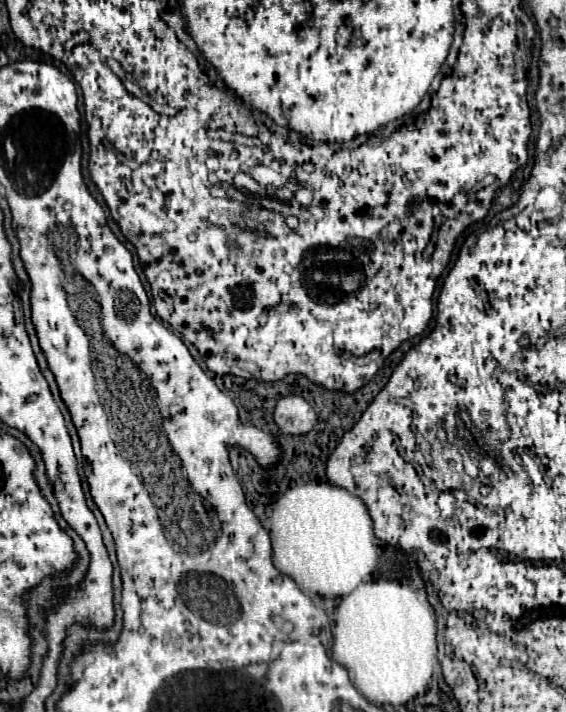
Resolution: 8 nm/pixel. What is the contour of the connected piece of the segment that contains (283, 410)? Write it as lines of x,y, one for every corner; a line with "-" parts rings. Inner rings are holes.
291,394
277,400
273,420
283,434
301,436
313,430
317,422
317,414
301,396

